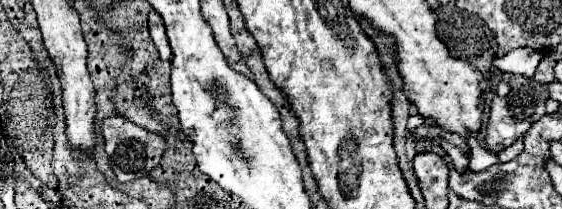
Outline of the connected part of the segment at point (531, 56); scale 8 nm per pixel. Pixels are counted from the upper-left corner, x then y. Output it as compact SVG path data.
M517 48L517 50L507 52L501 58L495 58L495 66L501 72L533 76L541 58L543 58L543 54L537 52L537 50L533 50L533 48Z

